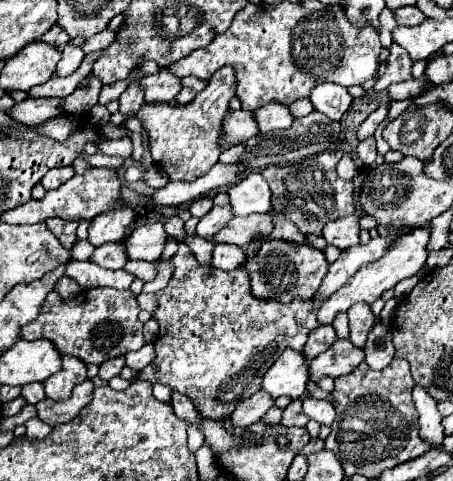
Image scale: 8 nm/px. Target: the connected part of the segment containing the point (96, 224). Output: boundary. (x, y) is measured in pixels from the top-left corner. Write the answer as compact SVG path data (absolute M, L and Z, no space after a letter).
M121 207L117 211L101 213L101 215L97 215L97 219L93 219L89 223L87 241L93 247L105 245L105 243L117 243L117 241L125 239L133 221L135 221L135 213L129 207Z

